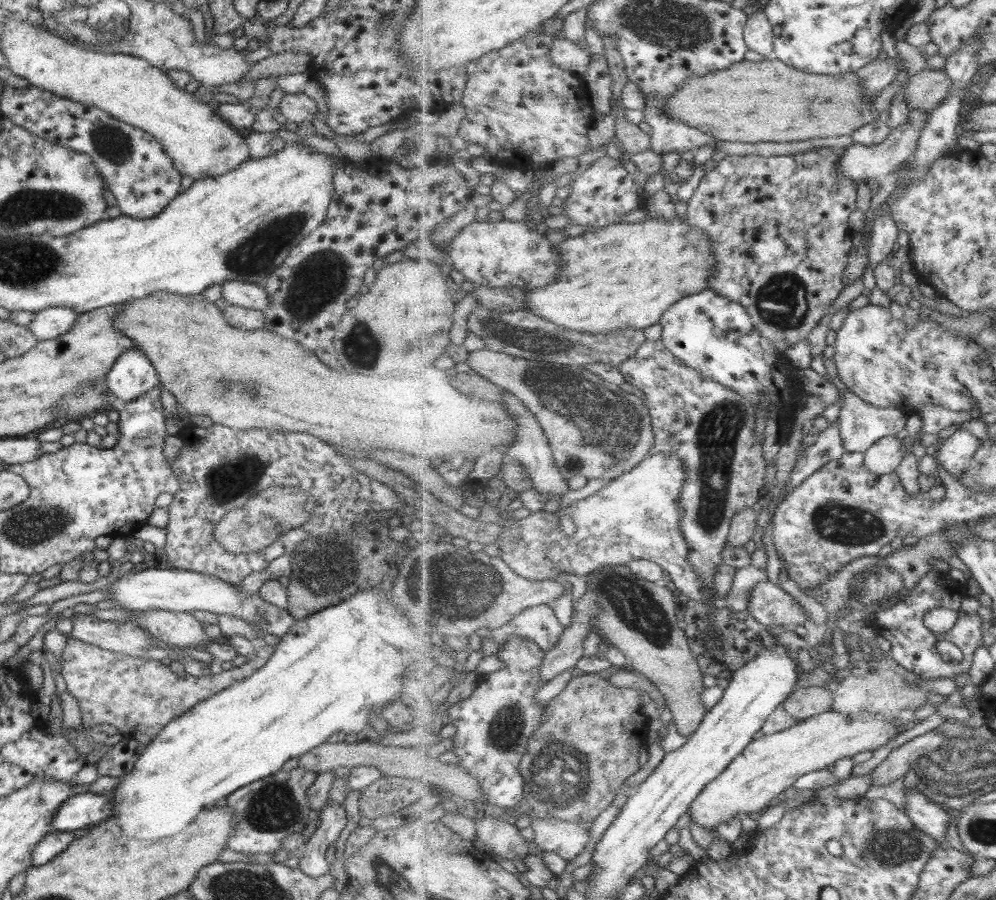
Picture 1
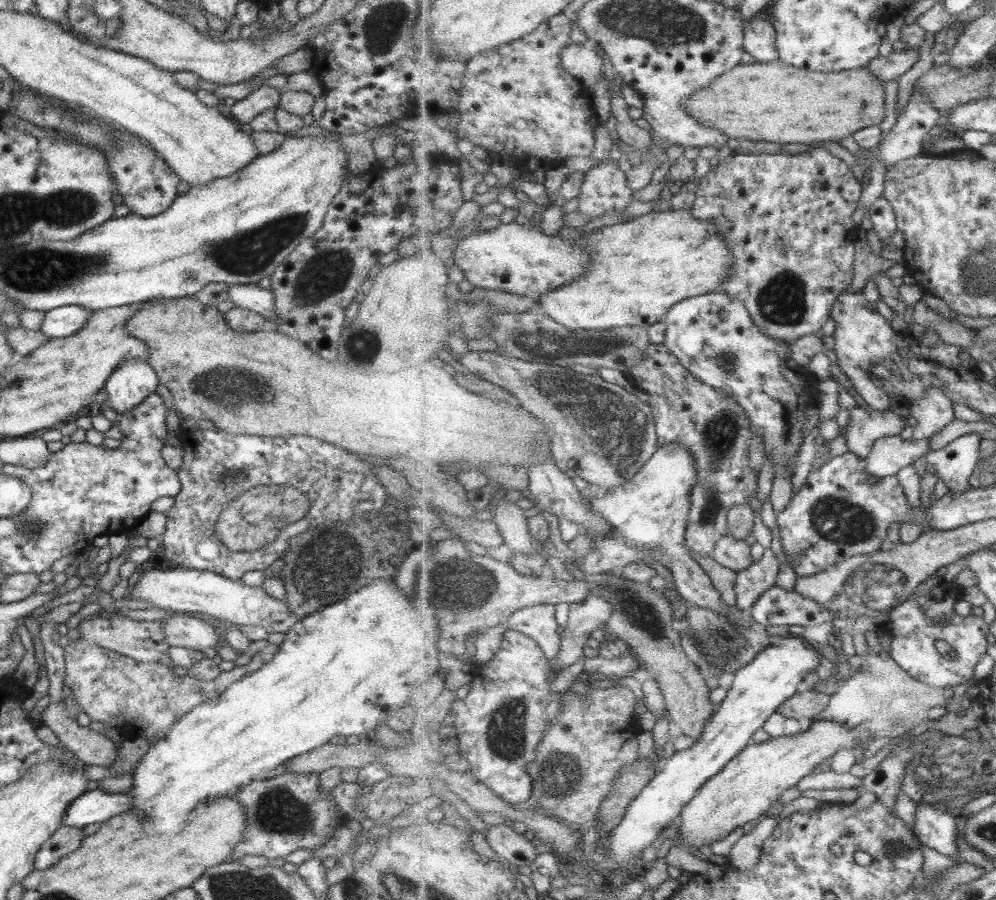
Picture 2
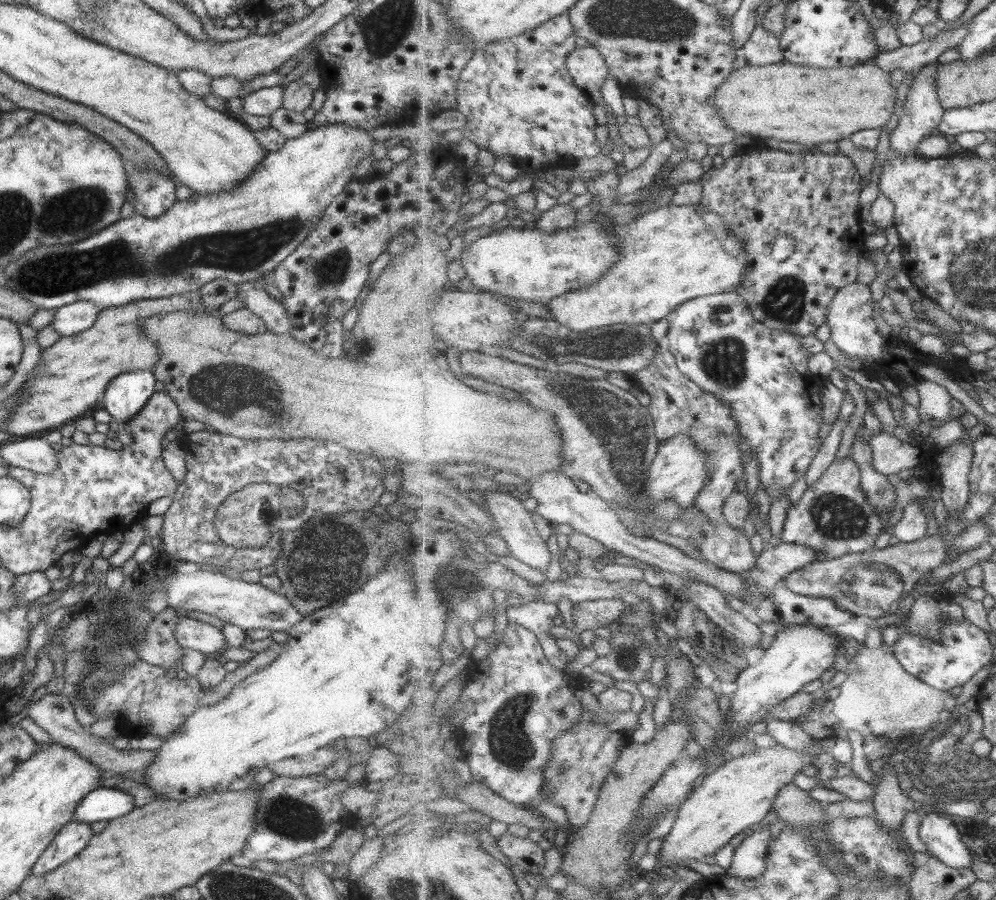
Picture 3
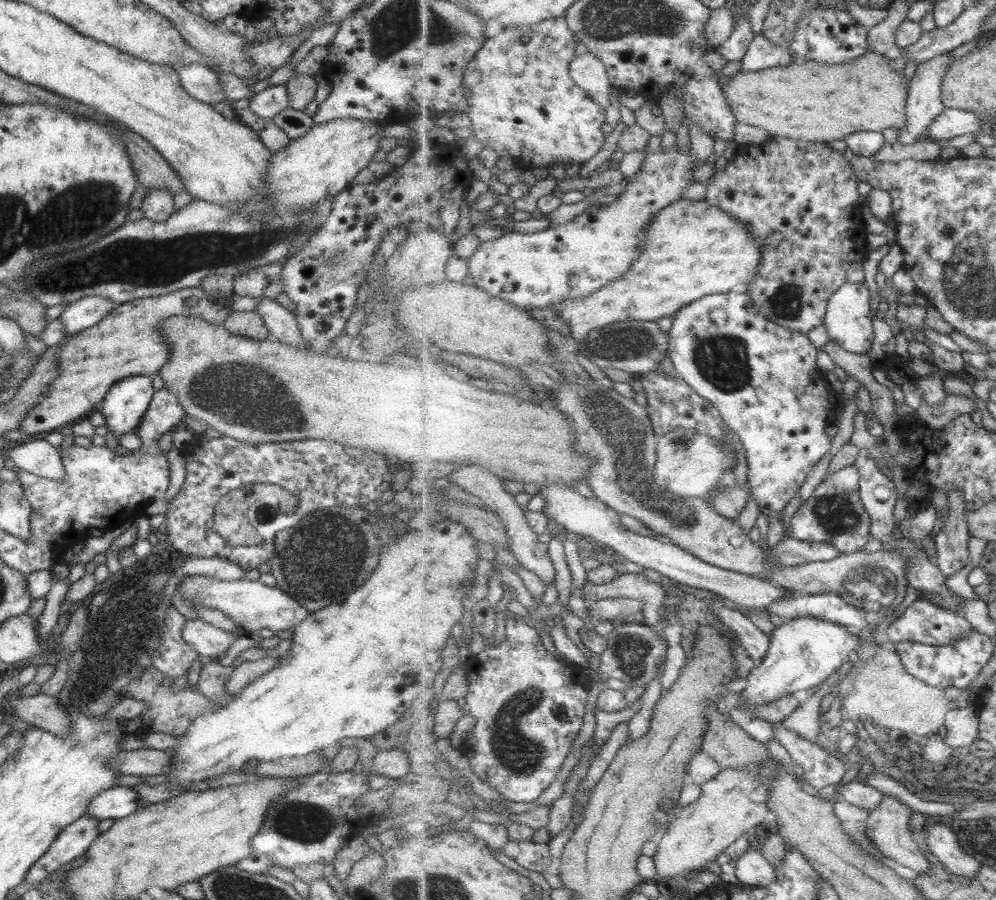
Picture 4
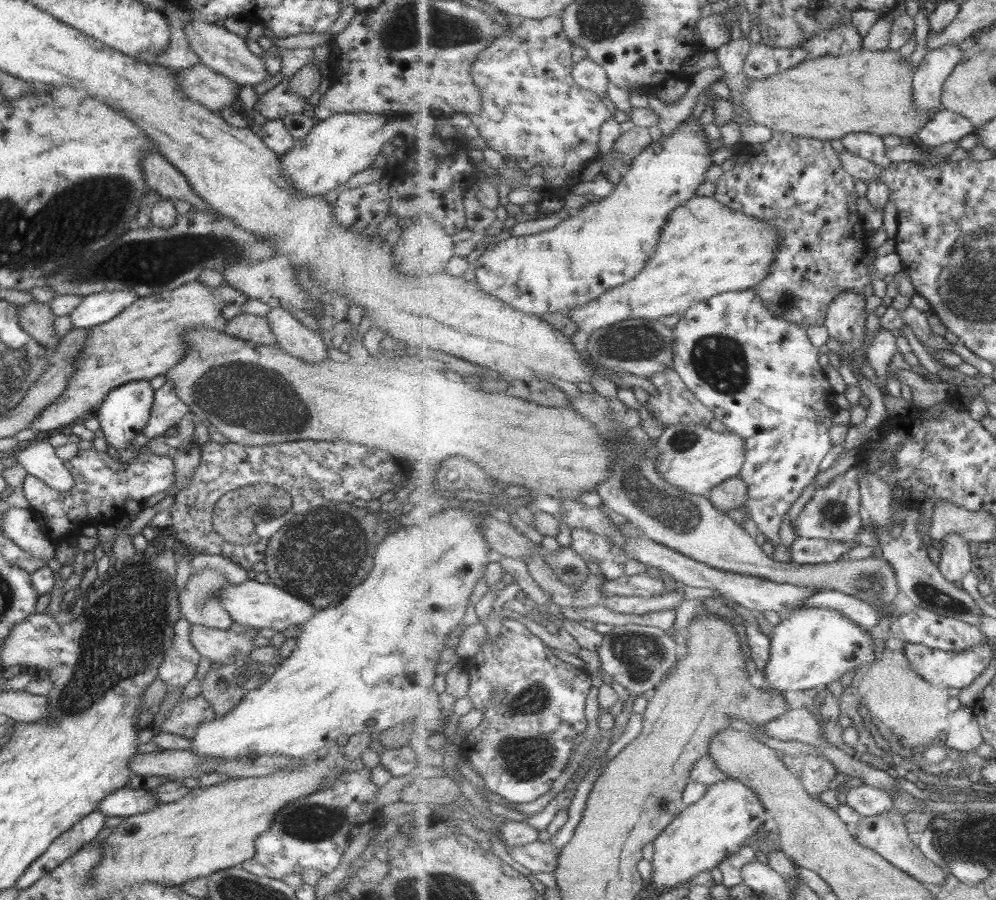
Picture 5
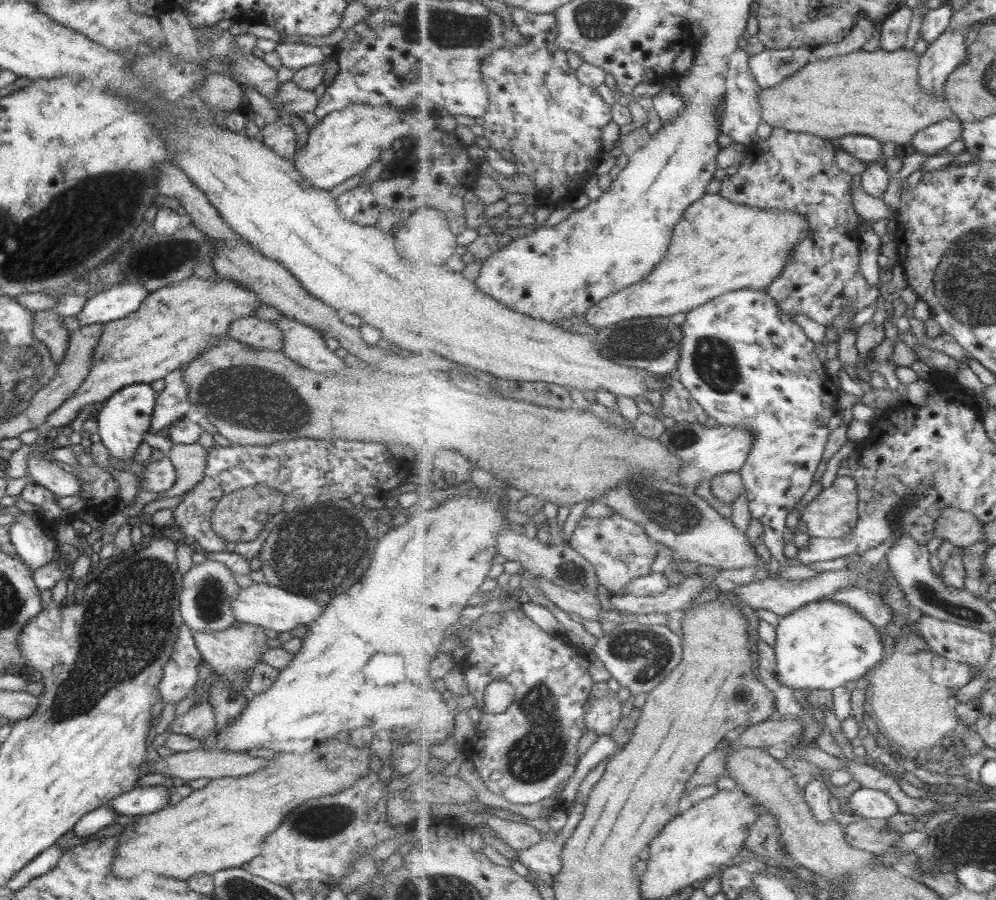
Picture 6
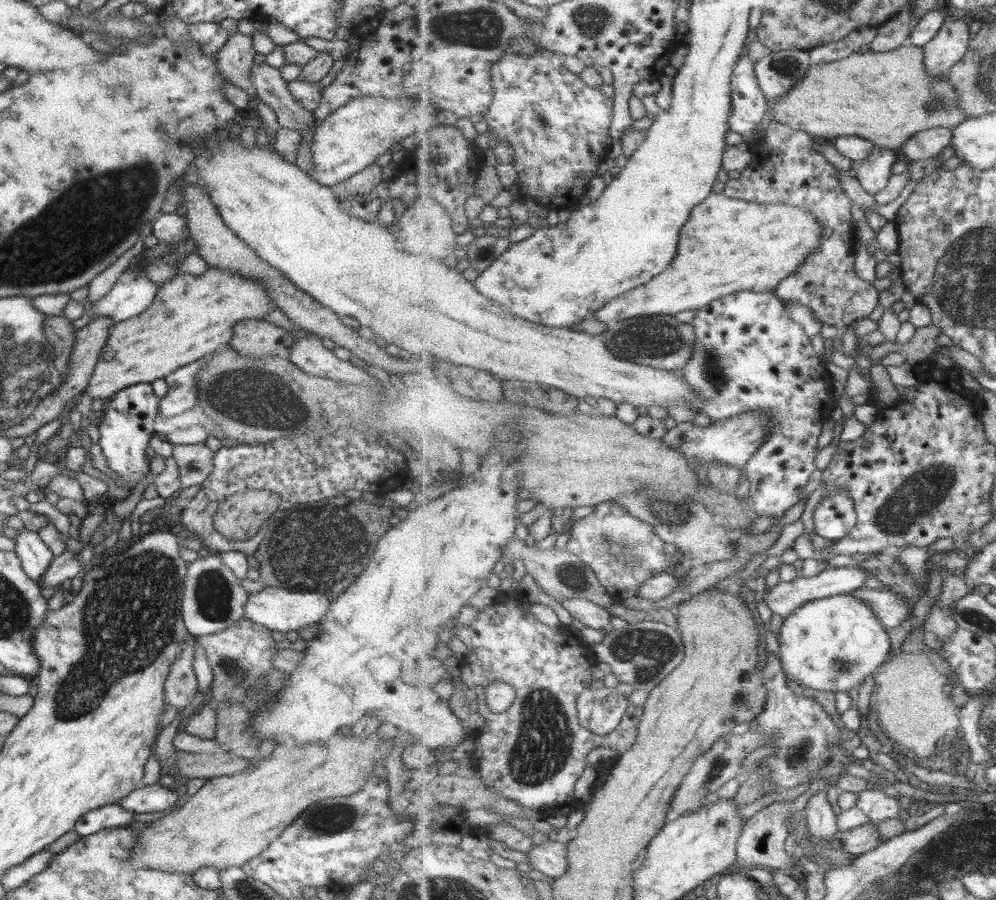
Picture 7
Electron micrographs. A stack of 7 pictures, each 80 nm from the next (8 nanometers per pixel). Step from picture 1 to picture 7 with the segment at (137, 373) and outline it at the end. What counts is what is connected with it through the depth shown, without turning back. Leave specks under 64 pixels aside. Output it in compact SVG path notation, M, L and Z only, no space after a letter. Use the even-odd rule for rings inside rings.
M150 383L132 384L116 392L107 404L105 413L101 416L99 426L99 440L97 444L105 458L107 468L117 474L116 485L137 485L139 480L149 472L149 459L145 450L149 446L154 421L158 416L158 402L160 399L153 394Z

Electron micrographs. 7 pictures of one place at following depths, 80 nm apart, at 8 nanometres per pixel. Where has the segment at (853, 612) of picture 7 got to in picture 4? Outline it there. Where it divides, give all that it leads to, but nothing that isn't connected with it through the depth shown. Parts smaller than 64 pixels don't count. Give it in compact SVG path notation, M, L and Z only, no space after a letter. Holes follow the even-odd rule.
M809 615L783 622L770 635L767 656L749 672L741 697L752 709L778 701L797 690L809 691L813 686L823 686L829 676L833 676L845 662L849 662L851 652L860 655L860 648L860 640L845 625Z

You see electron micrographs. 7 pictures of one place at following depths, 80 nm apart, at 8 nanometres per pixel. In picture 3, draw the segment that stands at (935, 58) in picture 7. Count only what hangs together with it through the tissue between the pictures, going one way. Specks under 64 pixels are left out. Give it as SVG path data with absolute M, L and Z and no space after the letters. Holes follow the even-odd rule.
M937 60L932 65L923 67L920 75L914 78L915 82L910 86L906 95L898 125L890 135L890 148L893 150L893 156L904 157L914 154L914 150L919 146L919 143L925 137L935 133L939 124L941 124L946 110L940 101L937 88L935 88L936 74L941 65L941 62Z

